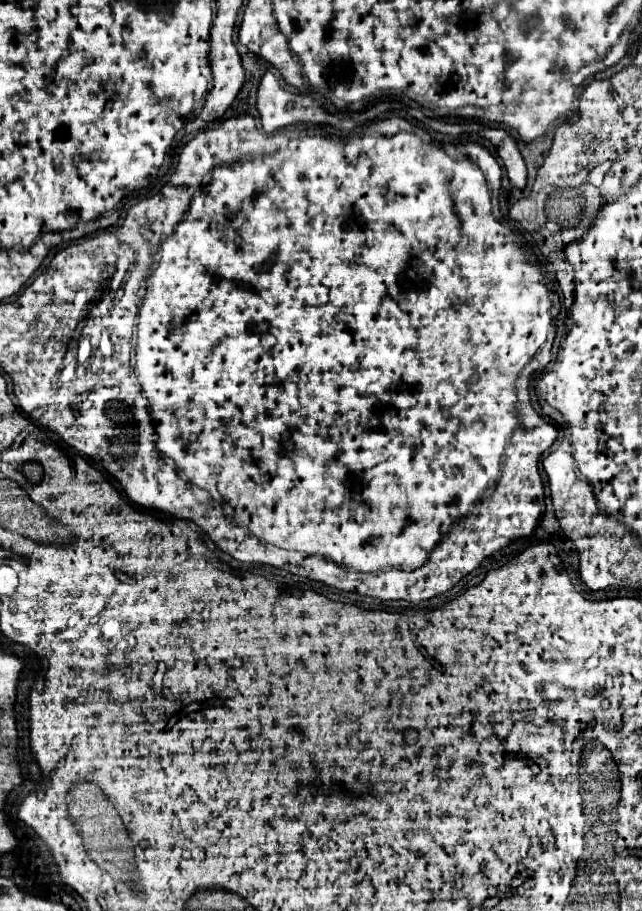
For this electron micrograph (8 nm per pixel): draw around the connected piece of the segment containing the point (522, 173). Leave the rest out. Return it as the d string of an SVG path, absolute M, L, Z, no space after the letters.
M485 128L483 136L487 140L491 140L491 144L497 148L497 154L501 156L501 160L507 168L509 180L517 188L525 188L525 184L527 184L527 166L525 166L525 160L521 158L521 152L519 152L515 140L503 128Z

